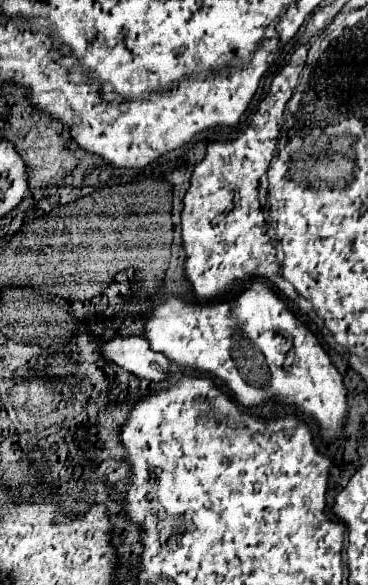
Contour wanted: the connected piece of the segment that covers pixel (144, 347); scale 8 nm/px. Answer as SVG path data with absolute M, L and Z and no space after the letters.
M114 336L100 342L98 352L116 366L148 380L164 380L170 368L170 360L160 352L152 352L142 336Z

